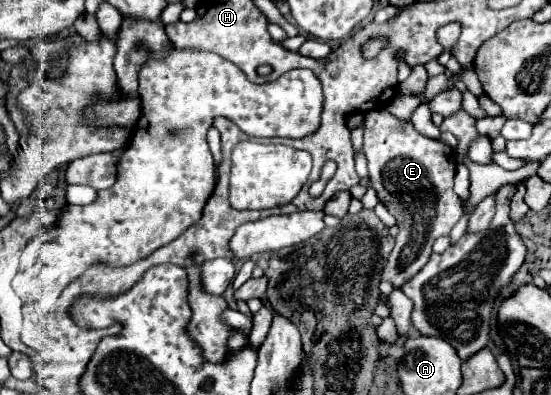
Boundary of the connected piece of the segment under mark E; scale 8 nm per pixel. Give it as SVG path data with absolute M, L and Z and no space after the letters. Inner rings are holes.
M382 107L366 113L364 155L368 159L370 185L376 189L378 199L398 219L400 227L396 245L386 261L386 267L380 271L380 281L400 287L426 265L434 241L440 235L448 235L464 213L462 201L452 189L456 153L446 143L416 133L410 121L400 121Z

